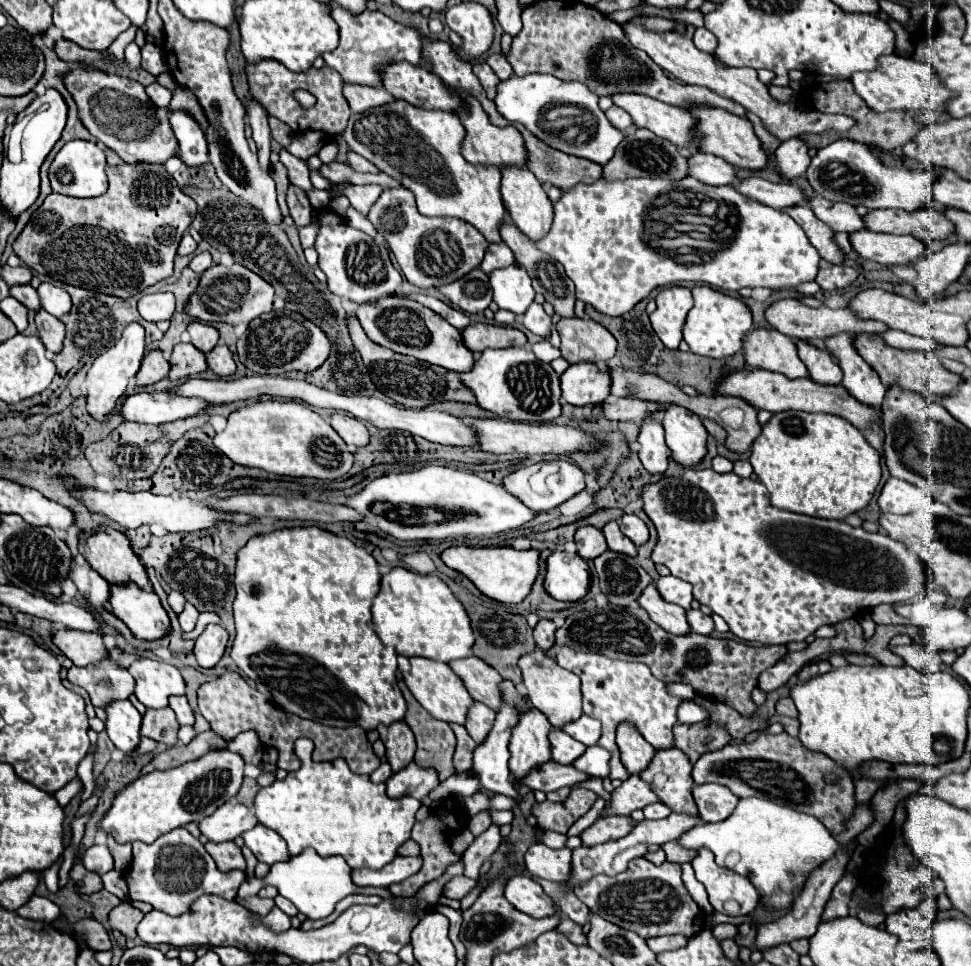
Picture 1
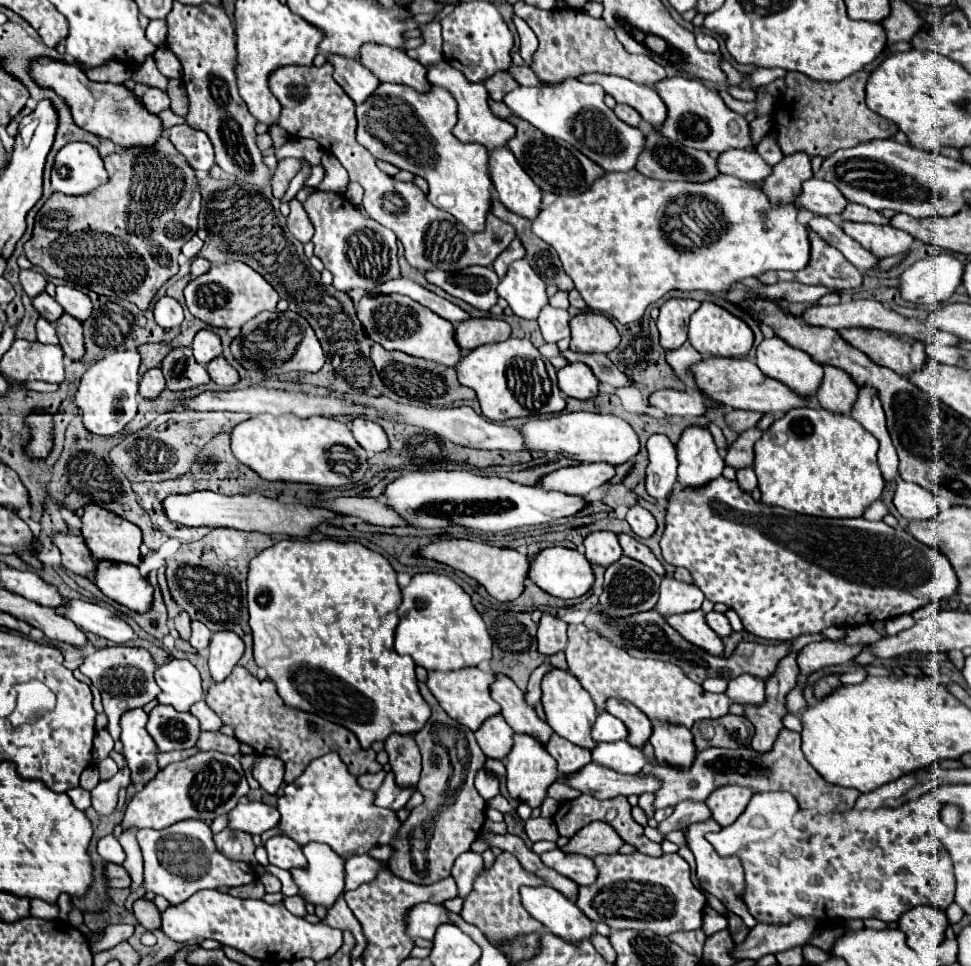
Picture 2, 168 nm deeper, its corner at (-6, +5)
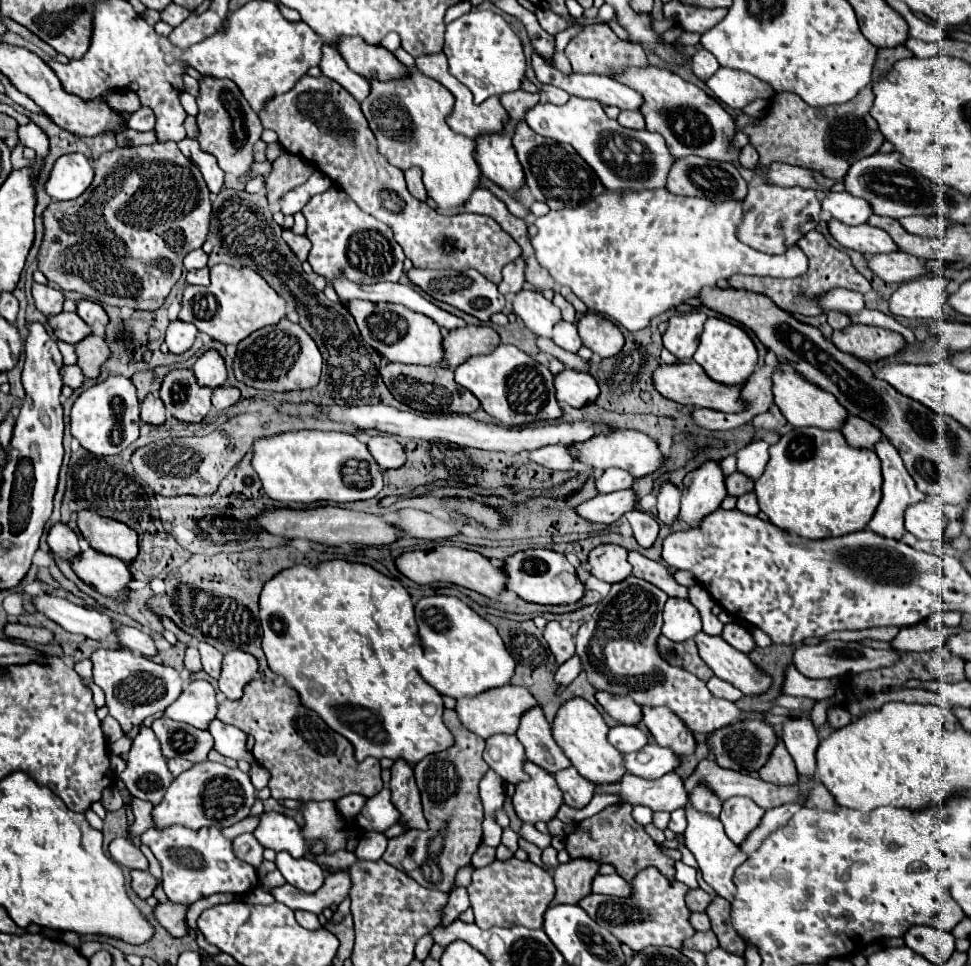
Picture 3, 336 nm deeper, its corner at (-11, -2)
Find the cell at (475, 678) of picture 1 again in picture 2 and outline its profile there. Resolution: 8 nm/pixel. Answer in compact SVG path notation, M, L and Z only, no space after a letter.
M494 674L496 682L490 686L490 696L500 704L502 708L502 716L506 718L506 722L510 724L510 728L518 734L532 734L536 736L540 742L548 742L552 728L540 720L534 712L534 708L530 708L524 702L524 692L508 678L502 674Z

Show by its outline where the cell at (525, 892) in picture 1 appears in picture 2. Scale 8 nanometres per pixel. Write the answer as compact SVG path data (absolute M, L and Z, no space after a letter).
M522 886L520 898L530 916L566 942L580 942L596 932L594 922L552 886Z

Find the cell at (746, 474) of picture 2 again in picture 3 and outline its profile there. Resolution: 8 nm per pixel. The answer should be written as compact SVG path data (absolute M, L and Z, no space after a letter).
M745 493L737 499L737 509L745 511L747 515L757 515L759 513L759 505L757 505L757 497L753 493Z

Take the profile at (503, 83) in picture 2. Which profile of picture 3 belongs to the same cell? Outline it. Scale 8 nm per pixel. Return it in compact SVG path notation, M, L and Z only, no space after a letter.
M523 89L513 91L509 95L501 95L501 105L505 107L509 121L505 121L505 133L513 135L519 121L525 121L525 113L539 103L539 93L527 93Z

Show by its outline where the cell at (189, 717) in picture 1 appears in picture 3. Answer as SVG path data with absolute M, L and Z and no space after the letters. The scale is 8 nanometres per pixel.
M215 719L211 725L209 725L209 733L213 735L215 739L215 749L225 755L225 757L231 757L235 761L247 761L247 763L253 763L253 755L245 749L245 741L247 741L247 735L233 727L233 725L227 725L227 723L221 723L219 719Z

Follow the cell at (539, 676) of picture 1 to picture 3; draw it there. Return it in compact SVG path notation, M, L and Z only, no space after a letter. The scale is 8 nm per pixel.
M581 697L563 703L553 721L553 737L557 739L557 745L569 757L579 775L583 775L593 785L619 783L619 779L627 773L623 767L623 753L611 747L611 743L607 741L607 731L609 727L603 721L601 713Z

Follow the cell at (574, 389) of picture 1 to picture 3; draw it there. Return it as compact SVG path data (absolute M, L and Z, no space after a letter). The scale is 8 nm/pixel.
M563 369L561 373L555 375L555 393L559 403L567 403L571 407L583 407L597 399L599 387L589 373Z

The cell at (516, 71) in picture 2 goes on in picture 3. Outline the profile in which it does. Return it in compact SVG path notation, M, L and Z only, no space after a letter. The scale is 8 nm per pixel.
M543 85L541 95L543 95L543 99L547 99L547 101L553 103L553 105L563 105L563 103L567 103L569 97L571 97L567 91L563 91L563 89L559 89L559 87L553 87L553 85Z

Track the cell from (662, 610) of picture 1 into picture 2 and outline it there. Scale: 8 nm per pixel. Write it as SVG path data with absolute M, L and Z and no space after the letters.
M694 610L694 612L684 612L680 616L666 616L666 622L670 626L674 626L686 640L690 640L692 644L722 656L724 654L724 646L720 636L706 624L704 620L704 612L702 610Z

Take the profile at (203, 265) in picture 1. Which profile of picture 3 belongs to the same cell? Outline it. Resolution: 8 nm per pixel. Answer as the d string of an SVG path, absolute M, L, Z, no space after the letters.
M191 269L187 273L187 283L191 285L207 285L209 283L209 269Z

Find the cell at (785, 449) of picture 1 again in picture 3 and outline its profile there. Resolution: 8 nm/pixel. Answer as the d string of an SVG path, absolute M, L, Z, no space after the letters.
M799 427L769 447L769 463L765 473L755 481L755 495L761 511L779 529L805 539L829 539L867 527L881 501L881 483L881 461L873 451L849 447L841 431Z

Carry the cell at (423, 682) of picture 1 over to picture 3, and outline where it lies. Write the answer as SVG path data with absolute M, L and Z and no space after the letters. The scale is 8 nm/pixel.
M507 685L507 687L499 687L499 689L489 689L483 695L471 697L471 699L459 699L457 701L457 715L461 719L461 723L473 731L475 735L487 739L495 733L505 733L505 735L515 735L519 729L519 721L521 717L531 709L531 707L539 707L537 699L533 699L531 691L527 691L525 687L515 687L515 685Z

